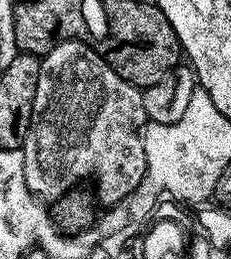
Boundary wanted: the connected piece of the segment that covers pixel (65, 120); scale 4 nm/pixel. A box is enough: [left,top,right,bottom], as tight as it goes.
[20,39,147,206]

